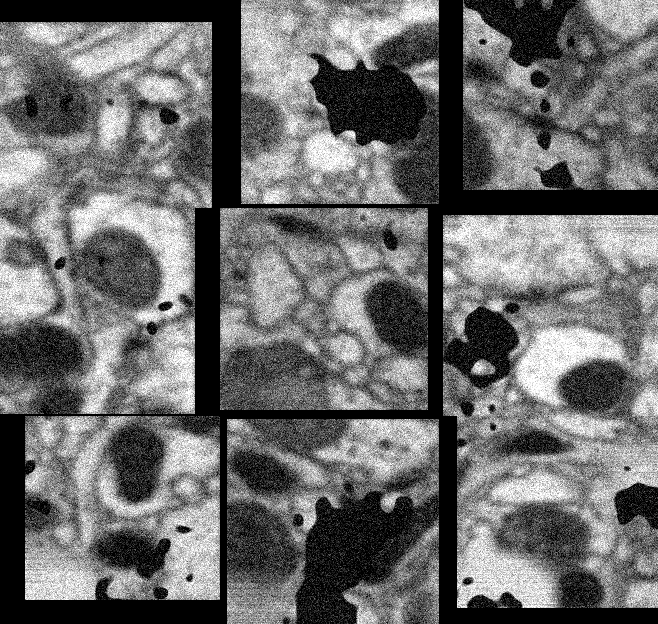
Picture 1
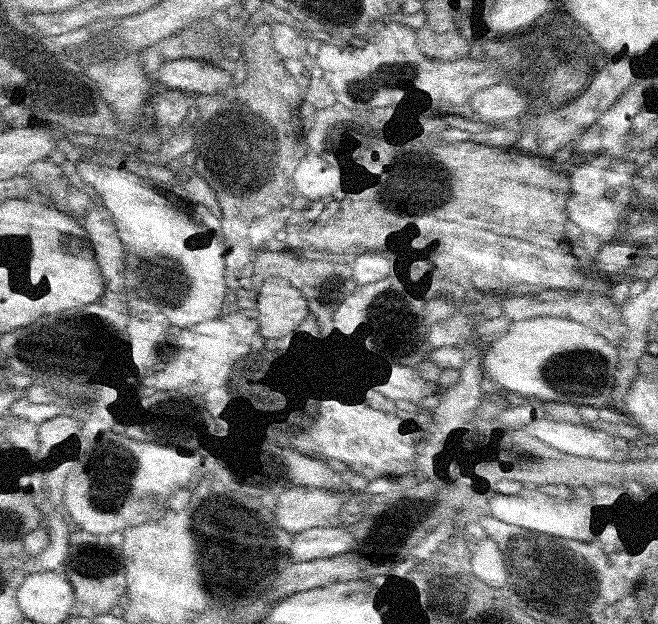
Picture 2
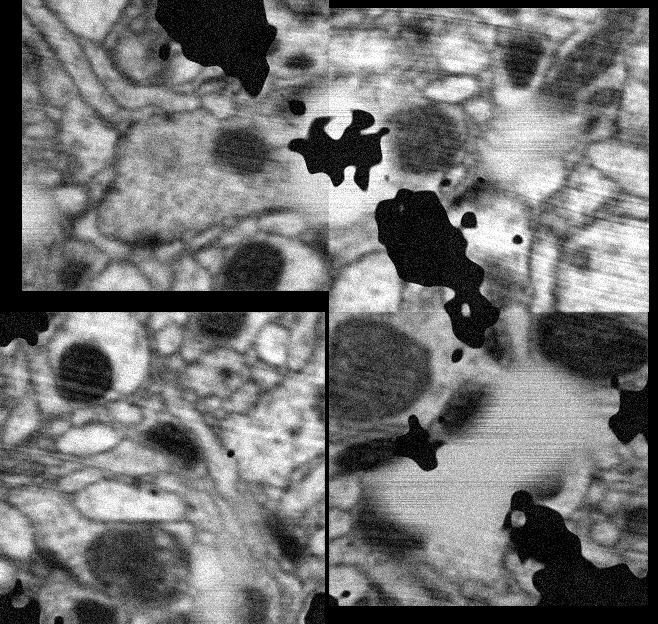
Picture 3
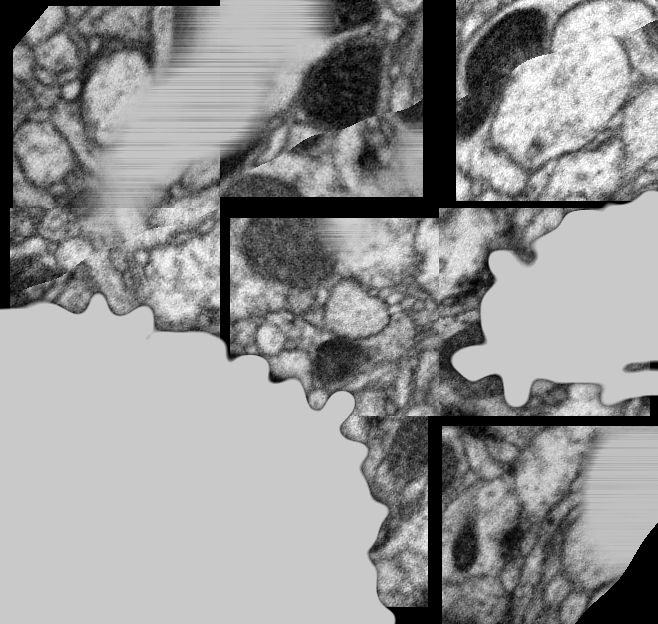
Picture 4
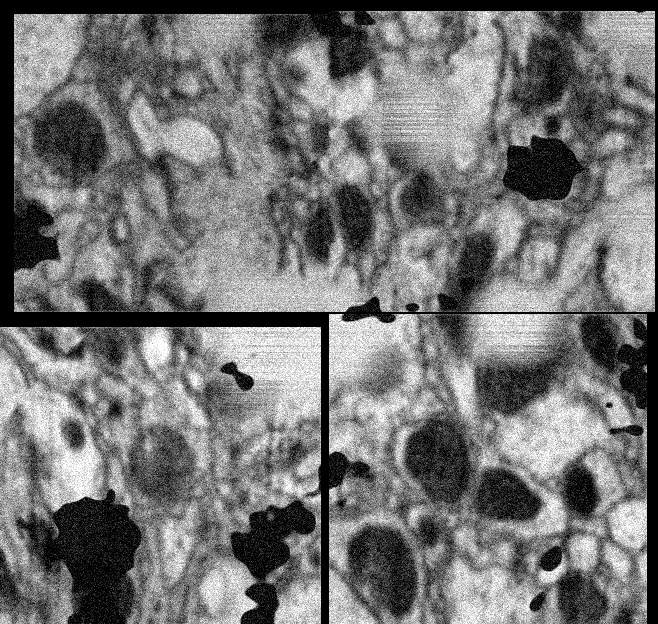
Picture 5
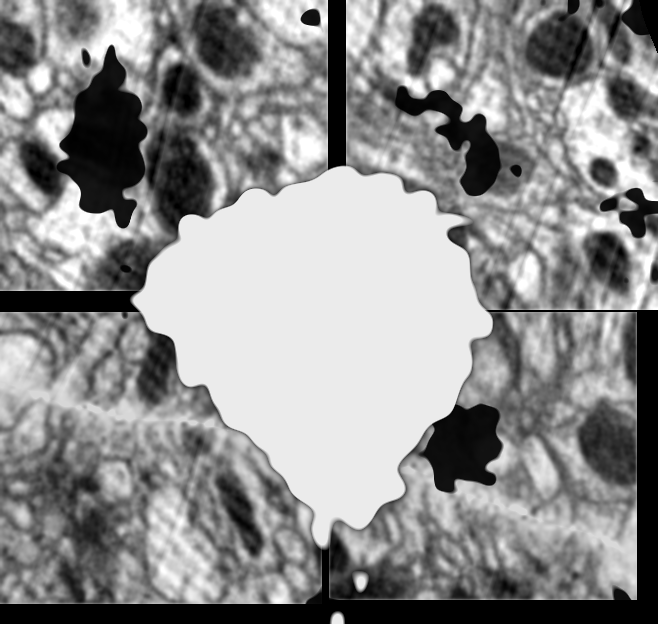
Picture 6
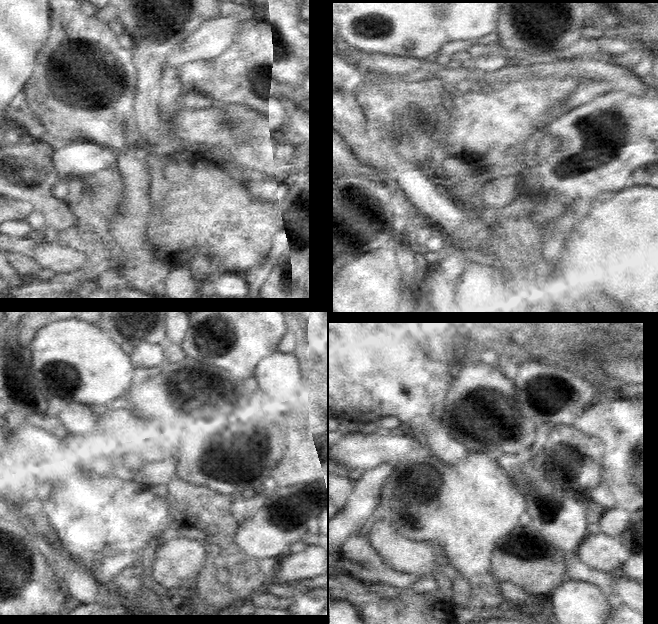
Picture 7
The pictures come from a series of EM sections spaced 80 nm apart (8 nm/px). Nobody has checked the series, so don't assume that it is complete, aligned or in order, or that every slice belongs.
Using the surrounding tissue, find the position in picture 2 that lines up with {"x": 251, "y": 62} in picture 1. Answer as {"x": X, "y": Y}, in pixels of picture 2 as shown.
{"x": 254, "y": 77}

